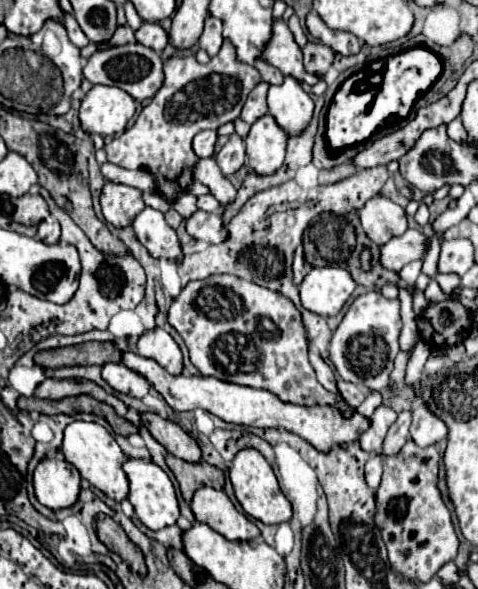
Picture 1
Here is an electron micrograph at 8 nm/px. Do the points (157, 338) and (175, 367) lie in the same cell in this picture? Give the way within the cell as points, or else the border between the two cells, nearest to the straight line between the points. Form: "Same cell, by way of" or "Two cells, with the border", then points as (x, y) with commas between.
Same cell, by way of (175, 360)

